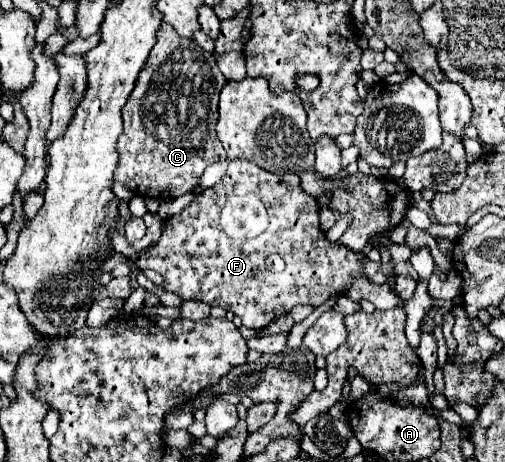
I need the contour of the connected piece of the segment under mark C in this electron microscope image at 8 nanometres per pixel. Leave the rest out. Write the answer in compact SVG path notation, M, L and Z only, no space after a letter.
M162 24L156 38L158 40L150 50L150 56L140 70L130 102L124 106L124 134L118 138L120 162L114 180L138 196L172 200L192 192L200 184L200 176L206 166L226 160L226 152L216 136L218 96L226 84L226 78L218 70L214 54L202 50L194 40L178 36L172 26Z

